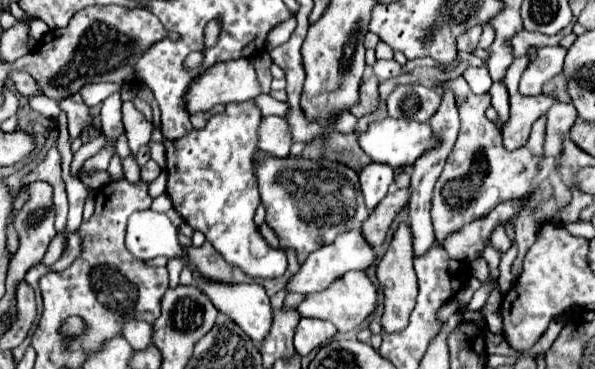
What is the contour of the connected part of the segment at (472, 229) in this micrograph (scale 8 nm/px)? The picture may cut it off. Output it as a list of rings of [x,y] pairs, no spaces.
[[[508,200],[498,204],[498,208],[494,208],[488,216],[482,216],[482,220],[474,220],[468,226],[464,226],[460,232],[450,234],[442,248],[448,252],[448,256],[452,260],[460,260],[460,262],[472,262],[476,260],[482,250],[486,248],[494,228],[500,222],[506,222],[508,218],[512,218],[518,210],[522,210],[520,200]]]

